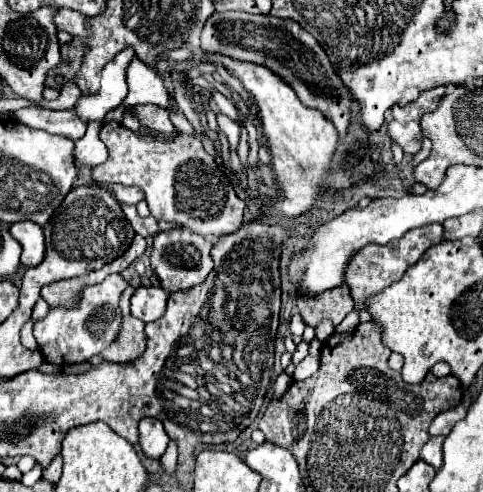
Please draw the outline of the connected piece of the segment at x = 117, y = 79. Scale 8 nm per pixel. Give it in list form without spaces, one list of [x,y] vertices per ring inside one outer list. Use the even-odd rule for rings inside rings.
[[[132,47],[120,51],[106,67],[102,69],[102,83],[96,95],[82,95],[76,105],[76,113],[84,123],[102,121],[108,111],[122,105],[126,97],[126,71],[134,57]]]

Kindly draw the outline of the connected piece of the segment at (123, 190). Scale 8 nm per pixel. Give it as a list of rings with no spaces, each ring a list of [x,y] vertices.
[[[112,185],[110,189],[112,189],[112,193],[116,195],[116,199],[118,199],[120,203],[126,203],[126,205],[136,205],[138,201],[142,201],[142,199],[144,199],[142,189],[138,189],[138,187],[122,187],[122,185]]]

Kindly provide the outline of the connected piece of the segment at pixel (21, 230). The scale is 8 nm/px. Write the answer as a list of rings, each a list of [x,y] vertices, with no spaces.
[[[32,221],[14,223],[10,227],[10,235],[22,245],[22,265],[36,267],[44,259],[44,233],[42,227]]]

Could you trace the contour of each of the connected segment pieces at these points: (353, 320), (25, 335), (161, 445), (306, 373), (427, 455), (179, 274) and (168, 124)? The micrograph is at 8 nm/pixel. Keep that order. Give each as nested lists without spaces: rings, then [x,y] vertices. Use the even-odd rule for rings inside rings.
[[[354,309],[343,319],[343,321],[339,325],[336,326],[336,332],[353,332],[353,330],[355,330],[358,325],[358,312]]]
[[[28,321],[24,327],[22,327],[22,345],[28,347],[28,349],[38,349],[38,343],[36,343],[36,337],[32,335],[32,321]]]
[[[146,417],[146,419],[140,421],[138,429],[140,429],[140,445],[142,445],[142,451],[148,457],[152,457],[152,459],[160,459],[164,455],[166,447],[168,447],[168,441],[170,441],[170,437],[164,431],[162,423],[158,419]]]
[[[308,355],[306,359],[302,359],[298,365],[296,365],[296,371],[294,371],[294,379],[306,379],[306,377],[310,377],[312,373],[316,373],[318,371],[318,367],[320,367],[320,363],[318,363],[318,357],[312,357],[312,355]]]
[[[430,437],[428,443],[422,447],[422,459],[426,463],[430,463],[434,469],[440,469],[442,467],[442,443],[444,443],[444,437]]]
[[[186,229],[160,231],[154,237],[154,245],[152,245],[152,269],[158,275],[162,289],[174,293],[174,291],[188,291],[190,287],[202,285],[202,281],[214,267],[210,251],[212,251],[210,241],[206,241],[200,235],[192,235]]]
[[[170,95],[170,109],[162,109],[156,105],[134,105],[134,107],[126,107],[128,113],[132,113],[138,123],[142,125],[142,129],[150,135],[156,137],[164,137],[164,139],[176,139],[178,137],[178,129],[174,127],[174,123],[170,121],[172,111],[176,111],[176,99]]]

